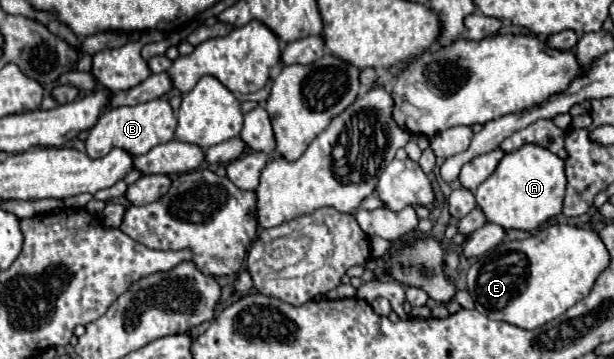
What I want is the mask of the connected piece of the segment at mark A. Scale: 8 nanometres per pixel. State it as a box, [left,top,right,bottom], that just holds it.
[475,144,565,230]

